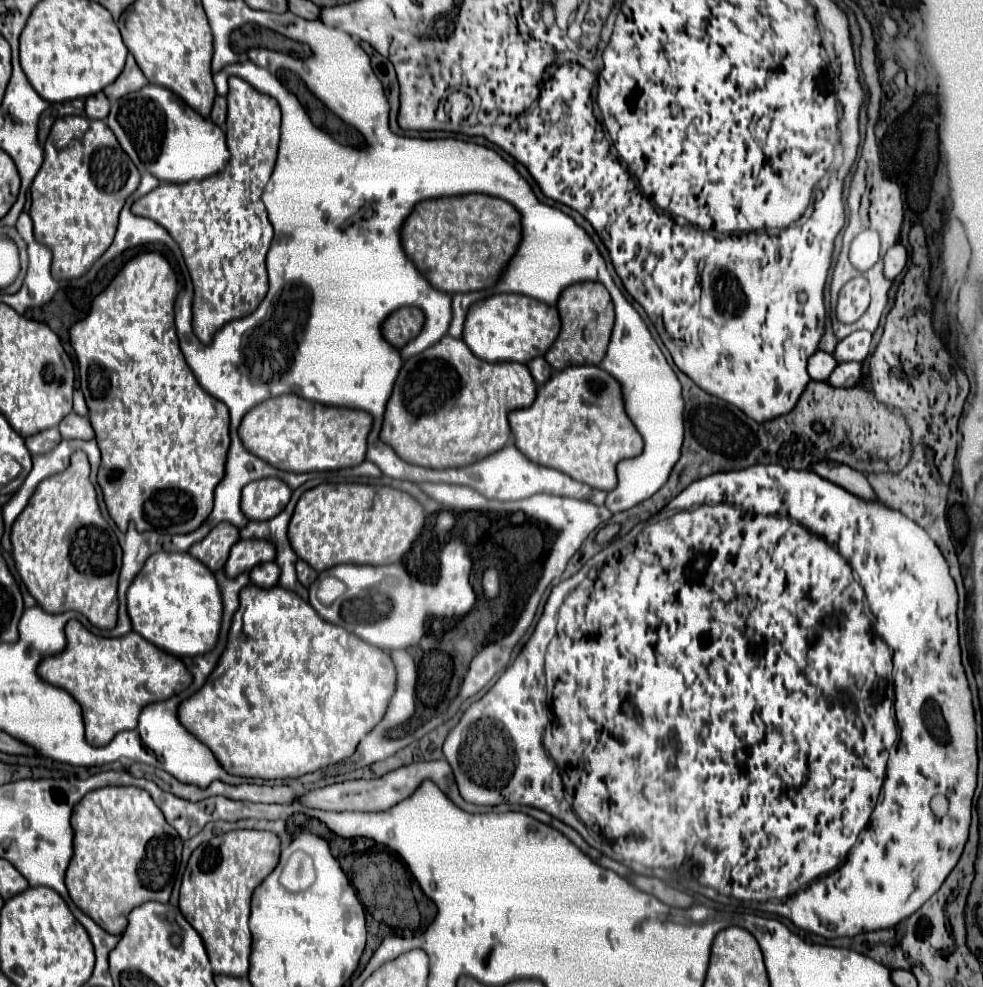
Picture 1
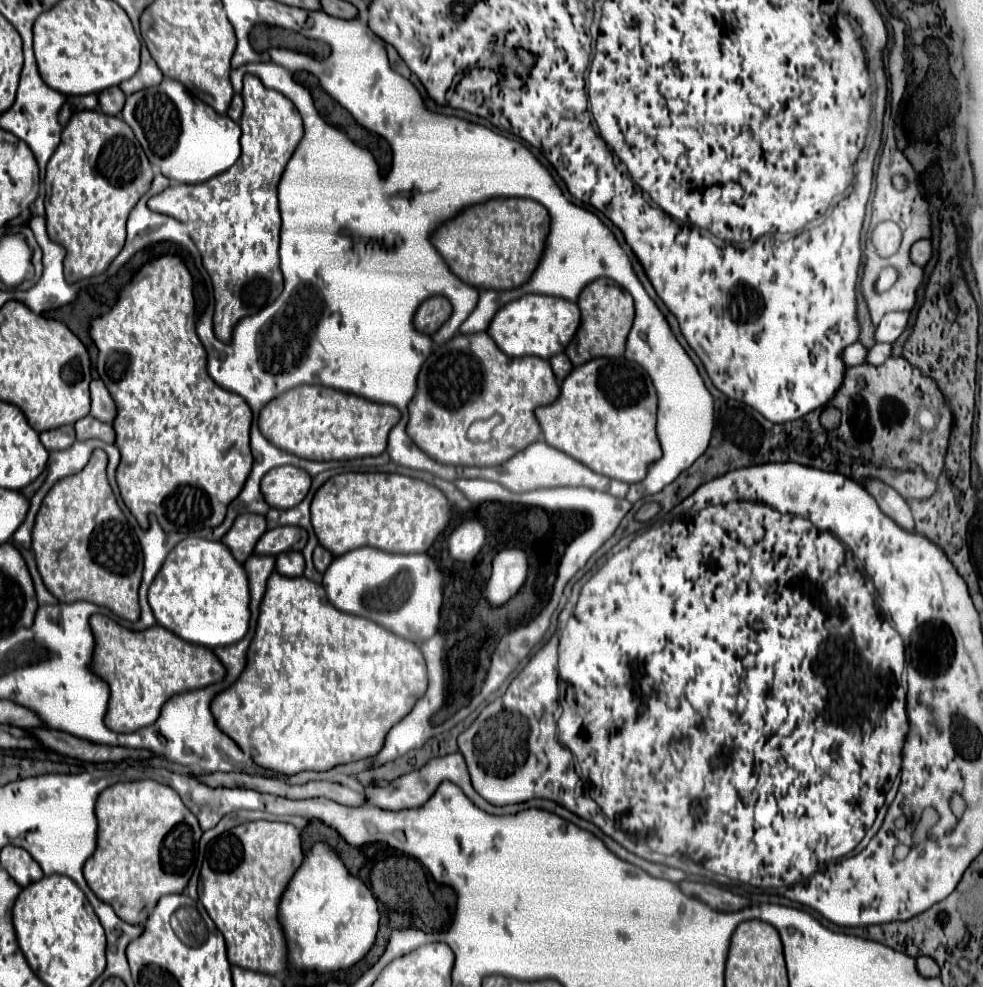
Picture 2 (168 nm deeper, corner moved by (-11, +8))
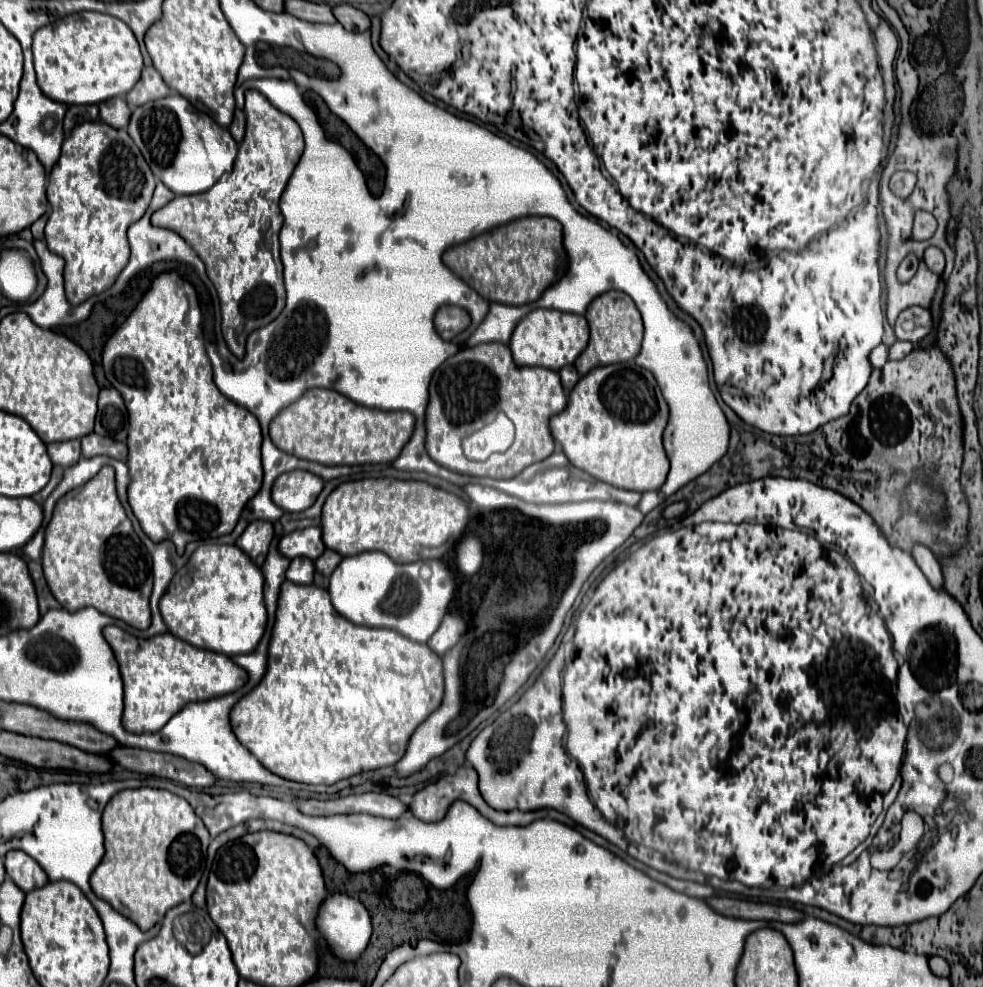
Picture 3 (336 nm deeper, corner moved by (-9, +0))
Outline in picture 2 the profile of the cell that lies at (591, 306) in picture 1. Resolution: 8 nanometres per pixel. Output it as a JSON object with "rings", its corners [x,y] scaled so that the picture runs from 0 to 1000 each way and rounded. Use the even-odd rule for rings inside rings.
{"rings":[[[606,283],[600,289],[596,289],[588,301],[588,311],[592,317],[590,335],[582,341],[582,348],[574,354],[582,370],[592,370],[606,362],[631,362],[635,358],[637,341],[641,337],[643,325],[645,325],[645,309],[643,299],[635,295],[631,289],[627,289],[621,283]]]}

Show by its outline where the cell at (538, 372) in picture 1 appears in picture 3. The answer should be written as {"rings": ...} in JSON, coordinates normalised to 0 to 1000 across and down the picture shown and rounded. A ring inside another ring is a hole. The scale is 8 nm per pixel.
{"rings":[[[578,370],[578,372],[570,374],[570,382],[572,382],[572,390],[574,390],[576,398],[578,398],[578,396],[582,396],[582,394],[584,394],[584,390],[588,388],[588,384],[590,384],[588,376],[586,376],[582,370]]]}

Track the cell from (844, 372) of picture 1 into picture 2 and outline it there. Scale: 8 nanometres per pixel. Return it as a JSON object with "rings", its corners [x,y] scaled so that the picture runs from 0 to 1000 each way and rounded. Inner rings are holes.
{"rings":[[[893,348],[893,350],[885,352],[881,368],[883,370],[895,370],[895,368],[899,368],[905,362],[905,354],[907,354],[905,348]]]}

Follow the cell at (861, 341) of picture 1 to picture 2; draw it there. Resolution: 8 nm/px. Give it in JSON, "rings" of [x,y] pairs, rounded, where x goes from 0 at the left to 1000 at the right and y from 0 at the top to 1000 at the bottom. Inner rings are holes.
{"rings":[[[903,317],[897,321],[897,325],[891,329],[889,343],[891,348],[907,348],[916,341],[924,325],[924,317]]]}

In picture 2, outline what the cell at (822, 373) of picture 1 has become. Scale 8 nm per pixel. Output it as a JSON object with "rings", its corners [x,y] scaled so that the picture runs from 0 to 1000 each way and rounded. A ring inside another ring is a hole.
{"rings":[[[867,348],[867,350],[863,350],[863,352],[855,358],[855,364],[859,364],[859,370],[861,370],[861,372],[877,370],[877,368],[879,368],[879,362],[881,362],[881,352],[877,352],[875,348]]]}

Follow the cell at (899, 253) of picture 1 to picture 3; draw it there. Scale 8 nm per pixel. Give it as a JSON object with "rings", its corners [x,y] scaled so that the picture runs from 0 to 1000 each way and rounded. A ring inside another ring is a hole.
{"rings":[[[944,250],[942,256],[940,256],[940,264],[942,264],[942,268],[944,268],[946,275],[958,279],[960,268],[962,268],[962,262],[960,262],[960,256],[954,250]]]}

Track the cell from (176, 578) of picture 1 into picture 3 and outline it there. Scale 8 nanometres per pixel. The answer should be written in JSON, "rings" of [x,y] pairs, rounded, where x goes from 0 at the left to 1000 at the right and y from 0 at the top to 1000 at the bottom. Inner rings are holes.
{"rings":[[[203,552],[193,570],[177,583],[163,607],[163,619],[173,641],[197,656],[234,666],[254,662],[262,656],[273,629],[267,576],[240,552]]]}

